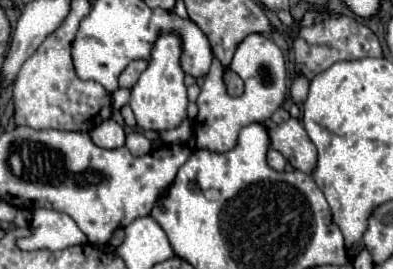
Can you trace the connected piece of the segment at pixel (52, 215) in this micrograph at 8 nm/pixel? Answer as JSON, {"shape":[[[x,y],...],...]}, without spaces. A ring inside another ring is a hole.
{"shape":[[[35,210],[29,230],[31,236],[17,240],[21,250],[63,250],[87,242],[75,220],[55,210]]]}

